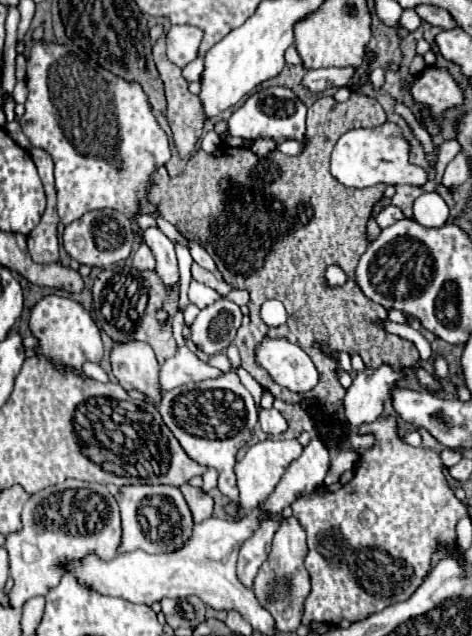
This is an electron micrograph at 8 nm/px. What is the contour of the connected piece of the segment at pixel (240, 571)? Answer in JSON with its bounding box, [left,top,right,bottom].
[237,519,279,587]

